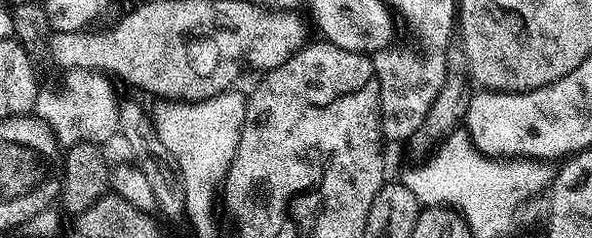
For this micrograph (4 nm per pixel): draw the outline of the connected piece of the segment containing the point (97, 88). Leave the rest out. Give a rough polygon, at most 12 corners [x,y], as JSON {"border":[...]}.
{"border":[[71,71],[38,92],[61,147],[116,138],[119,97],[104,74]]}

